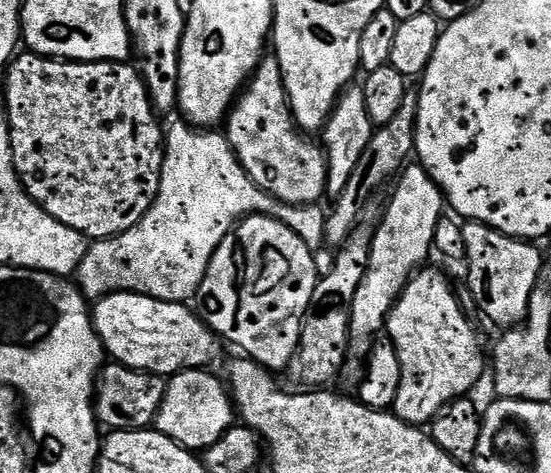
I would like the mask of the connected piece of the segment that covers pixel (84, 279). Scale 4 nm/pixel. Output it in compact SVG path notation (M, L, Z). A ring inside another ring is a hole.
M178 119L178 122L164 133L162 178L152 207L143 215L136 228L124 231L118 237L95 240L87 248L80 263L76 281L87 299L101 299L109 293L139 293L161 301L186 303L197 298L200 283L206 278L206 272L212 263L212 255L216 255L220 243L224 243L224 239L233 234L239 221L255 215L274 217L280 223L292 227L292 231L296 231L296 235L304 239L309 249L318 251L326 245L328 213L325 208L322 210L322 207L318 203L289 205L276 200L246 174L225 132L207 131Z

